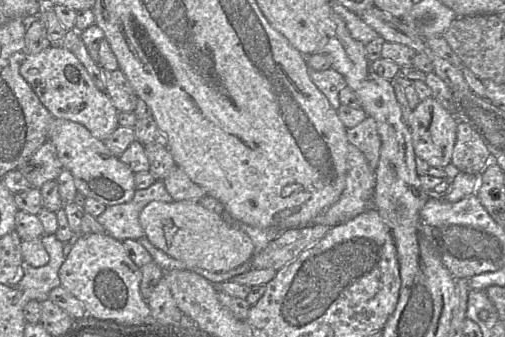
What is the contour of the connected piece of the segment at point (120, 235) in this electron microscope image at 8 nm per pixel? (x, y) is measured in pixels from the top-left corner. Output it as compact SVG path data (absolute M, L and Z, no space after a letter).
M155 181L146 189L136 190L129 202L107 206L105 211L95 218L113 238L121 242L125 239L137 240L145 237L139 224L140 212L152 201L173 201L162 181Z

